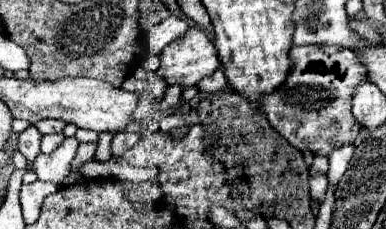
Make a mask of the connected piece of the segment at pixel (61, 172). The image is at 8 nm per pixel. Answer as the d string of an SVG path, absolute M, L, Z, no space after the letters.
M65 138L61 142L61 146L53 152L53 154L39 154L39 158L33 164L33 172L37 174L39 180L51 180L57 184L63 184L69 176L69 164L75 158L75 152L79 148L79 140L73 138Z

